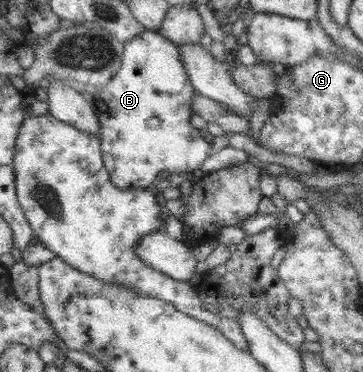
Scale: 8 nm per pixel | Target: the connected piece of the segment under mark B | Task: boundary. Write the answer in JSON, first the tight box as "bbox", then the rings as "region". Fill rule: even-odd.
{"bbox":[91,30,216,190],"region":[[[147,30],[132,41],[126,42],[123,62],[118,73],[110,83],[91,91],[102,127],[100,135],[105,166],[110,172],[111,181],[122,190],[151,188],[159,181],[160,173],[164,171],[178,177],[187,171],[202,170],[204,162],[216,153],[212,149],[212,143],[208,143],[192,125],[196,89],[186,71],[185,62],[182,61],[181,49],[161,31]],[[150,117],[160,119],[160,126],[150,127]]]}

